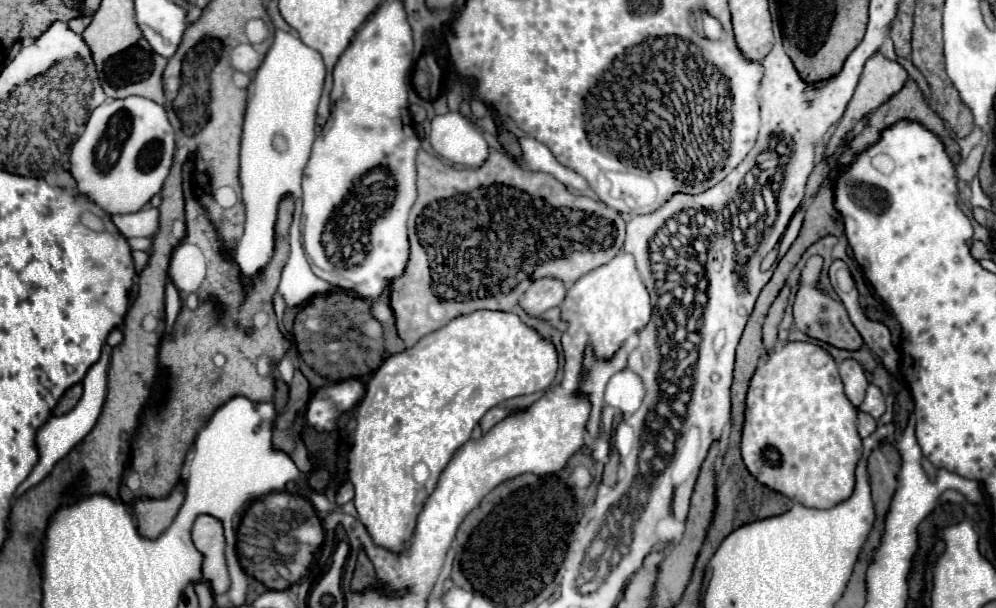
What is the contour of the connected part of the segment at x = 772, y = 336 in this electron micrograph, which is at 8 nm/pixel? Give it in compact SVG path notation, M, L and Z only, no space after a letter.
M786 283L784 289L780 291L780 295L776 297L776 301L772 303L770 311L768 311L768 317L764 321L764 347L768 353L774 351L776 347L776 339L778 339L778 325L782 321L782 315L784 315L784 309L786 309L786 303L788 303L788 295L790 295L790 285Z

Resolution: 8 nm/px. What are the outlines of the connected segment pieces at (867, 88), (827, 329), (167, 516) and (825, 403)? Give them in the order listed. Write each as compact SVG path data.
M880 51L874 53L874 55L866 61L866 65L864 65L860 83L858 83L858 87L856 87L856 91L854 91L854 97L850 99L850 103L848 103L848 107L846 107L846 113L844 113L844 117L842 117L838 129L834 131L834 135L830 137L830 141L826 143L826 155L836 153L836 151L840 149L840 145L842 145L842 139L854 129L856 121L860 121L864 115L872 113L876 107L880 107L880 103L884 103L884 99L888 99L888 95L892 95L892 91L900 91L900 87L904 87L906 79L908 79L908 73L906 73L906 69L904 69L898 61L892 61L892 59L884 57Z
M814 255L814 257L808 259L808 263L806 263L806 267L802 271L800 291L798 291L796 301L794 301L794 325L796 325L796 329L806 333L808 337L814 337L814 339L820 339L824 343L830 343L832 347L858 351L864 341L862 341L860 333L856 331L856 327L852 325L852 321L848 319L848 313L846 313L844 305L840 301L834 301L828 295L818 291L820 267L822 267L822 259Z
M180 483L166 499L140 499L134 503L138 529L144 537L158 537L176 517L184 501L184 485Z
M786 343L756 369L748 397L742 429L742 459L752 477L806 507L832 509L854 491L854 471L862 455L862 439L856 431L856 409L844 395L838 365L822 347L812 343Z

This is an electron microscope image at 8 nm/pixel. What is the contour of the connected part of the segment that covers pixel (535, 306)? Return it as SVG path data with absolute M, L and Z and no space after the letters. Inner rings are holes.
M538 279L524 293L520 307L524 309L526 315L540 317L548 309L558 307L564 301L564 295L566 295L566 285L560 283L558 279Z

